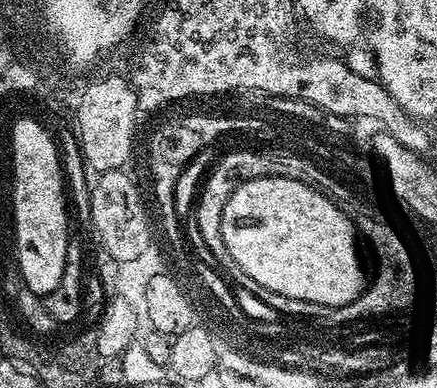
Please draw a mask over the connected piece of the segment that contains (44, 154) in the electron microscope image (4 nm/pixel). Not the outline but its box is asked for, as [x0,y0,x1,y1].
[17,123,71,297]

